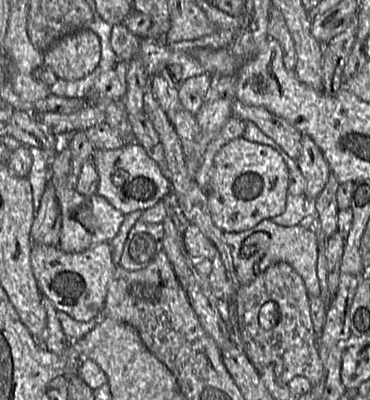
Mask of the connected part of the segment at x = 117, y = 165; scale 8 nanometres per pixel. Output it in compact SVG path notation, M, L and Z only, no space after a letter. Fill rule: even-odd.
M138 143L125 144L112 150L95 150L93 163L99 178L96 194L124 215L151 208L171 191L170 182L159 165Z

